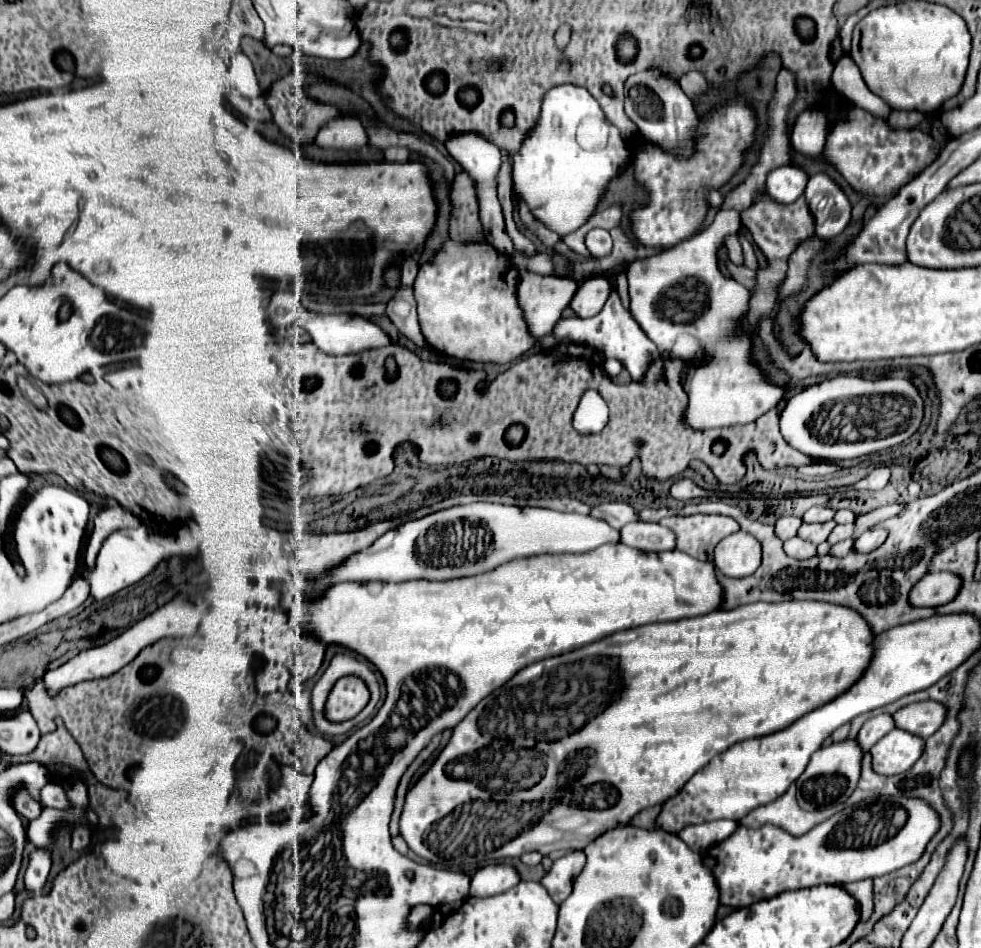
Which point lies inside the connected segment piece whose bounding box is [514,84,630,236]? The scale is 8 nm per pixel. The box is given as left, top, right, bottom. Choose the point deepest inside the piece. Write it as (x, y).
(560, 183)

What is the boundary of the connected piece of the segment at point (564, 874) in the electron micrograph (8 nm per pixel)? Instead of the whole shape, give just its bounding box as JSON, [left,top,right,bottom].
[540,850,586,904]

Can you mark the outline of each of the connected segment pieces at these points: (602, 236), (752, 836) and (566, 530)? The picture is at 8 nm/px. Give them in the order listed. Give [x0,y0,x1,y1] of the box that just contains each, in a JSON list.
[[585,228,613,258],[704,794,940,908],[320,502,618,582]]

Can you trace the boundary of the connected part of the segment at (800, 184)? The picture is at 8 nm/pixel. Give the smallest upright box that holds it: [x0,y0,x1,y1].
[766,166,808,204]

